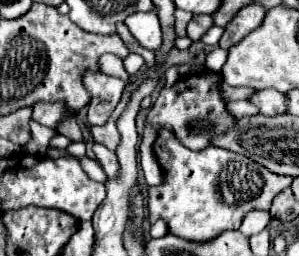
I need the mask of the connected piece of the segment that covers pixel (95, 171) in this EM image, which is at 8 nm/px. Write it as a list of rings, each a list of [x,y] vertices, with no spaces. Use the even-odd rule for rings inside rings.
[[[84,155],[84,157],[80,157],[78,161],[80,161],[82,169],[84,169],[92,179],[106,183],[106,173],[102,171],[102,167],[100,167],[100,163],[98,163],[96,159],[90,159],[90,157],[86,157],[86,155]]]

